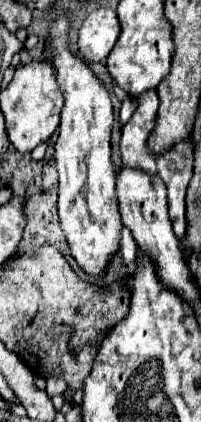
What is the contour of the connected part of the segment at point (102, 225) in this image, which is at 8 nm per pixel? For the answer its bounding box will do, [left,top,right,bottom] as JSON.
[49,19,121,277]

